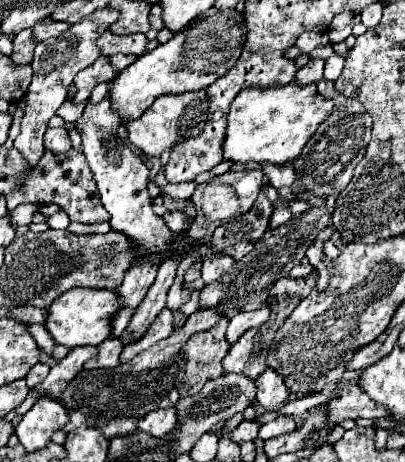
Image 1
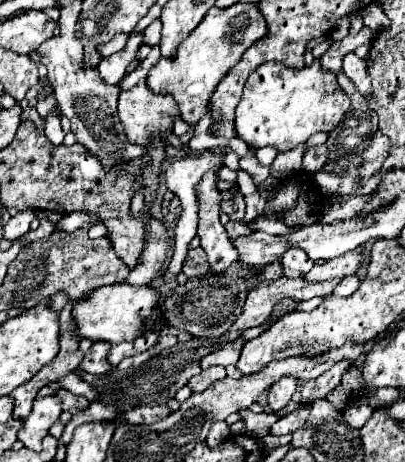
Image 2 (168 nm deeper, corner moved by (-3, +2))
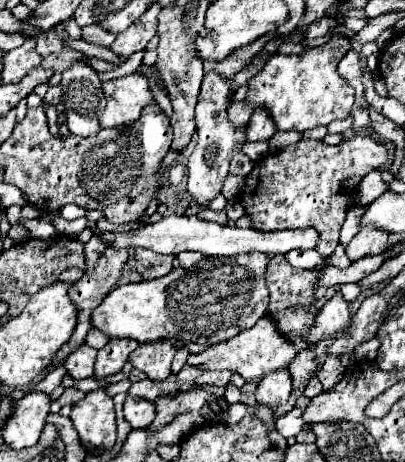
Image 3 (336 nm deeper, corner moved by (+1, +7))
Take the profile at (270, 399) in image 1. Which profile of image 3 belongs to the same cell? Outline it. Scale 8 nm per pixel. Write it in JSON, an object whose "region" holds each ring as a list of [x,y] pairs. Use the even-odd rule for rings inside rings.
{"region":[[[282,369],[262,377],[262,381],[258,383],[256,399],[262,405],[278,407],[290,399],[290,393],[292,393],[292,379],[290,379],[290,373]]]}

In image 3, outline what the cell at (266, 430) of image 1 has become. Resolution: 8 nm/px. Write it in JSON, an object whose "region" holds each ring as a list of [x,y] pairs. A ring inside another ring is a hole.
{"region":[[[304,395],[298,397],[296,407],[294,407],[290,413],[286,413],[284,417],[280,417],[280,419],[276,421],[276,429],[278,429],[278,433],[280,433],[284,439],[294,437],[294,435],[298,435],[298,433],[304,429],[302,413],[304,413],[304,409],[306,409],[308,403],[310,403],[308,397],[304,397]]]}

